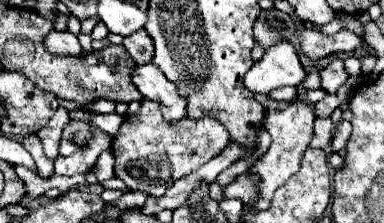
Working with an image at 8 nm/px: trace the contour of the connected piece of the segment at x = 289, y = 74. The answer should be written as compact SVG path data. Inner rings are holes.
M281 42L265 50L263 58L251 66L245 74L243 84L251 92L269 94L275 88L299 86L305 80L307 72L303 70L295 48L289 42Z

